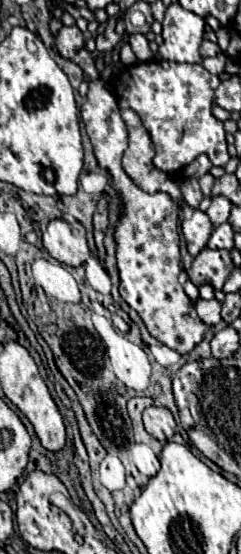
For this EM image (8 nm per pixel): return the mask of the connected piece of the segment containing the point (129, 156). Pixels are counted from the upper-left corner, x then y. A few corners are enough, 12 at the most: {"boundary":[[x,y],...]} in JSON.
{"boundary":[[122,110],[122,168],[144,192],[166,192],[186,212],[180,186],[154,168],[154,146],[134,110]]}

